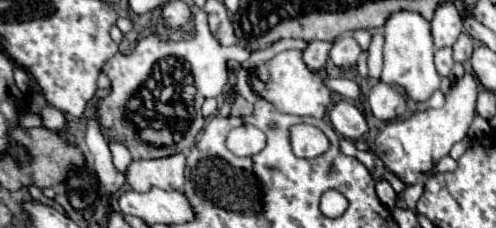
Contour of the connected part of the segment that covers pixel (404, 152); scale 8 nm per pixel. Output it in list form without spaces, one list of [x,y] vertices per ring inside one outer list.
[[[466,73],[462,79],[452,83],[442,109],[426,109],[416,115],[410,115],[410,119],[396,119],[390,125],[386,125],[376,137],[374,153],[384,161],[386,167],[390,167],[390,171],[404,185],[418,183],[424,177],[424,173],[438,163],[440,157],[450,153],[454,143],[462,141],[468,135],[468,127],[476,115],[476,95],[478,81],[474,73]]]

